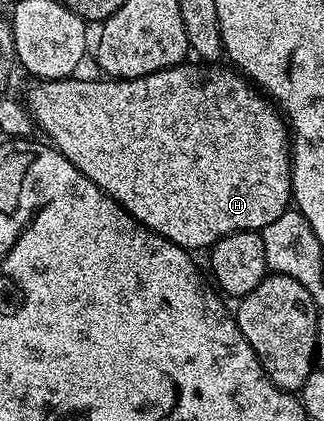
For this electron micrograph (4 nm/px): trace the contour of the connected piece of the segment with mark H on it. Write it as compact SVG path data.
M179 64L170 66L167 70L152 72L139 78L124 78L121 80L102 80L106 82L85 82L79 76L59 78L57 80L42 80L30 90L30 95L24 98L29 112L39 131L47 134L45 137L52 143L53 149L60 151L68 161L88 180L92 180L100 189L113 198L129 212L134 219L142 222L150 230L160 236L172 240L185 250L197 252L198 249L209 248L219 238L235 234L241 230L261 232L266 225L286 212L292 202L290 193L290 136L288 123L277 106L251 84L239 71L225 68L222 64Z

